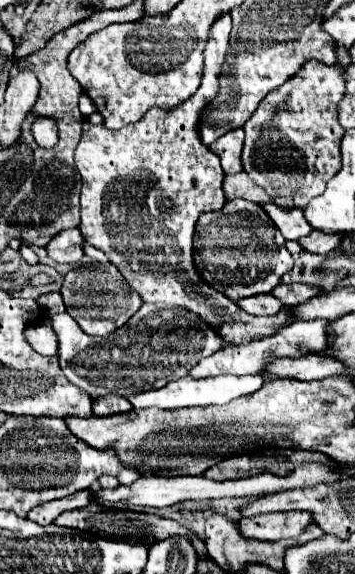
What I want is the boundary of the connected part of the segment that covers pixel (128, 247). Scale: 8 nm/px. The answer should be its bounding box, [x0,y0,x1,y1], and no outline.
[74,16,294,344]

